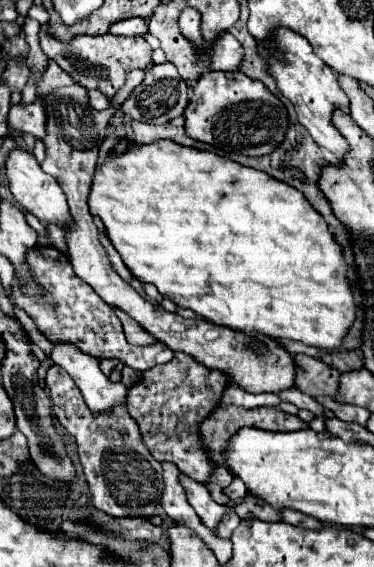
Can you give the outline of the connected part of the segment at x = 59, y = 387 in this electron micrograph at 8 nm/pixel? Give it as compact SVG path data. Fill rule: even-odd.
M53 364L47 370L45 386L49 390L53 412L61 426L75 436L77 454L89 482L91 504L109 516L153 516L161 502L163 468L145 448L137 422L129 416L127 406L119 404L113 412L89 412L81 390L75 388L69 374Z

